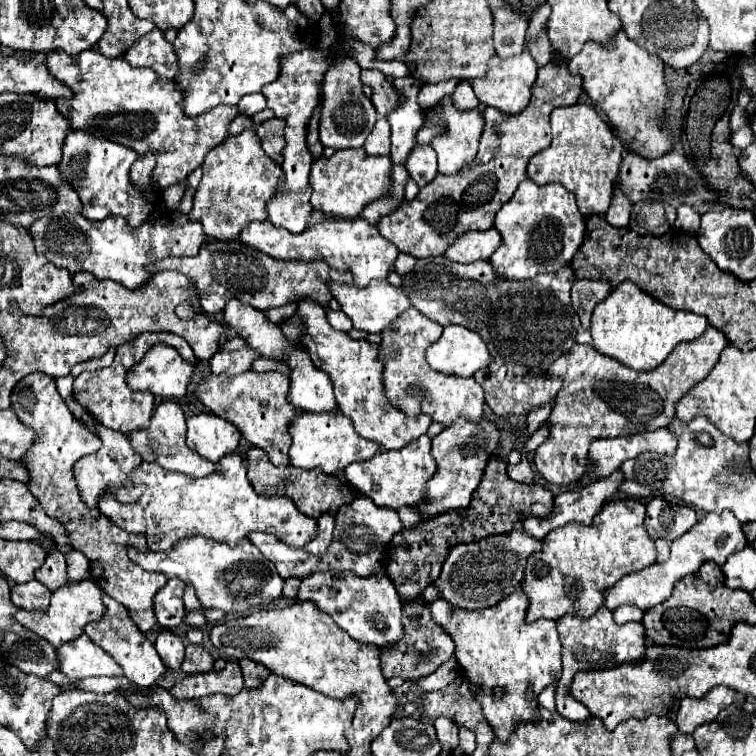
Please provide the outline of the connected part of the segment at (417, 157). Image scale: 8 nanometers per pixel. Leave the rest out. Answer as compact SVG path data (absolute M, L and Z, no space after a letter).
M418 145L416 149L412 149L412 157L408 157L406 169L414 177L418 187L424 187L438 173L436 151L432 151L432 147L428 145Z

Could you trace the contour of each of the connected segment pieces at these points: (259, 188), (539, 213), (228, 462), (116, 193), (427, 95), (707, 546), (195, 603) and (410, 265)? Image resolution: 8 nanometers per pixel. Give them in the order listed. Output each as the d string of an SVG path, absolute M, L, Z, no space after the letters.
M246 129L236 137L228 137L224 145L218 145L216 149L212 149L212 153L208 153L208 157L204 159L202 171L204 171L204 177L194 193L194 205L188 217L192 221L200 221L208 237L214 237L218 241L238 239L240 231L248 227L252 221L266 221L266 201L280 187L282 169L276 163L272 163L272 159L262 151L260 139L254 129Z
M526 179L518 185L514 197L496 213L494 227L502 235L502 245L490 257L494 269L506 279L530 279L536 273L552 273L570 265L584 241L586 219L578 213L574 195L562 185L550 183L538 187Z
M240 453L224 455L216 463L216 469L224 469L224 473L214 471L196 479L176 471L166 471L154 462L143 462L136 475L148 485L146 495L128 505L104 497L98 509L120 529L128 533L146 533L148 547L156 551L168 551L174 543L192 535L206 535L220 543L236 545L236 541L244 539L248 533L262 531L276 535L290 547L304 547L318 535L318 521L300 513L288 497L268 499L254 493Z
M70 131L68 133L66 143L64 143L64 157L62 157L62 163L60 163L60 173L78 191L80 201L84 203L84 209L82 209L84 217L88 217L90 221L102 221L108 215L120 215L132 227L142 225L146 221L146 217L154 211L154 203L148 195L154 195L154 193L140 193L130 183L130 167L136 161L136 157L138 155L132 149L128 149L124 145L118 145L118 143L112 143L108 139L100 139L100 137L96 137L88 131Z
M450 79L450 81L440 81L440 83L426 83L424 89L420 91L420 97L418 97L420 107L430 109L436 101L440 101L440 97L454 93L458 83L460 83L460 79Z
M724 511L720 515L708 513L688 533L684 533L684 537L676 537L676 541L672 541L672 553L664 563L652 563L646 569L640 569L636 573L630 573L628 577L622 577L610 589L604 589L604 605L610 611L614 611L618 605L630 603L630 605L640 607L642 611L648 611L672 595L676 581L680 581L682 577L686 577L690 573L696 573L700 569L700 565L704 565L706 561L716 561L718 565L724 565L724 561L732 553L744 549L746 545L748 545L748 541L740 529L740 521L730 511Z
M186 584L183 602L187 612L200 610L200 602L195 595L194 588L190 584Z
M400 253L395 261L395 269L400 276L412 273L416 259L408 254Z

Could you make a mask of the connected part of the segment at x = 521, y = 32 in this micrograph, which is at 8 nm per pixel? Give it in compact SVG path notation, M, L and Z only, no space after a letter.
M500 7L492 11L494 15L494 47L498 57L512 57L522 51L528 15L522 11L512 11L508 7Z

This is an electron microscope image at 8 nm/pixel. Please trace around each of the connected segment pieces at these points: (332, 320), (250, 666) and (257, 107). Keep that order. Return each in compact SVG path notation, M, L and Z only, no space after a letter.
M326 309L326 317L328 317L328 323L338 329L338 331L350 331L352 329L352 321L342 313L342 311L332 311L332 309Z
M240 659L238 663L240 663L240 667L242 667L246 687L258 687L258 685L262 685L264 679L270 675L270 671L268 671L264 665L258 665L258 663L250 661L250 659Z
M252 93L252 95L246 95L244 99L240 99L240 103L236 107L238 107L240 115L252 117L254 113L258 113L258 111L262 111L266 107L266 101L264 101L262 93Z

